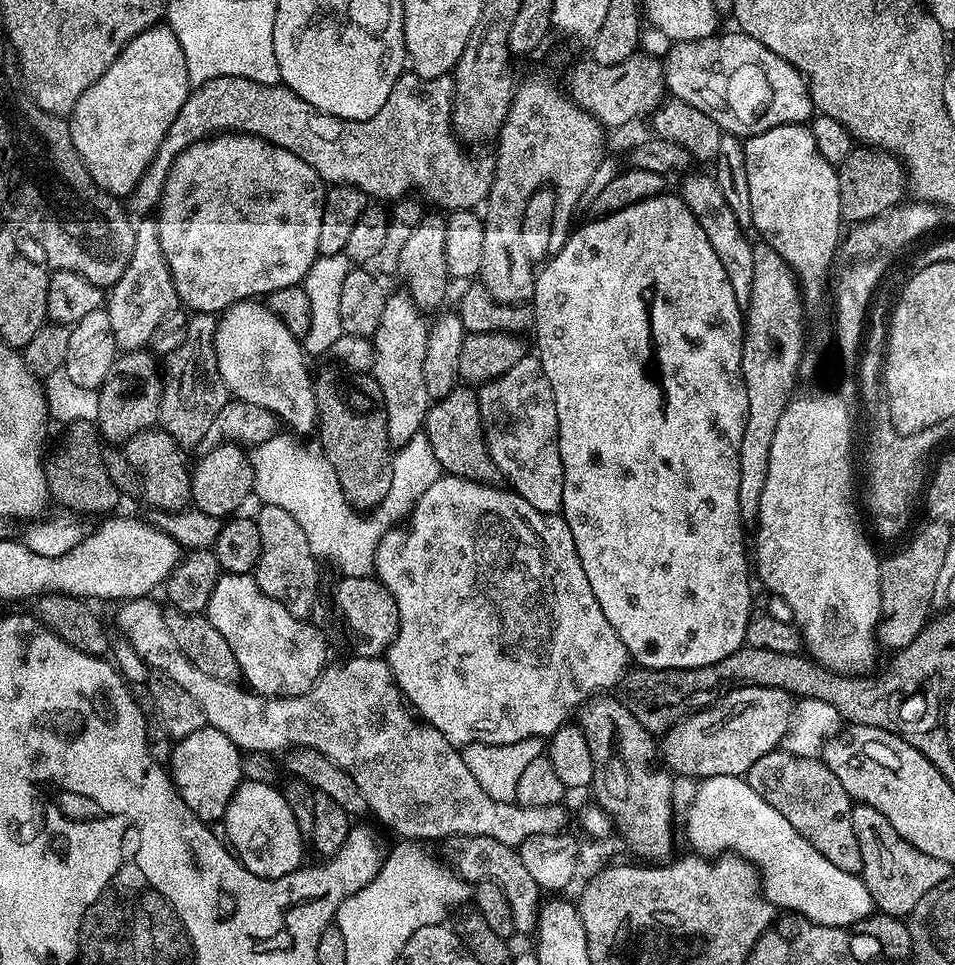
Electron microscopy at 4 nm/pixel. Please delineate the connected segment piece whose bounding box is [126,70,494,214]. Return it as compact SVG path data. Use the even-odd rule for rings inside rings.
M408 70L404 75L399 76L396 79L396 85L394 90L390 94L390 98L386 98L386 106L382 106L382 110L378 110L378 114L374 114L374 118L369 120L343 120L337 116L331 116L325 112L319 112L317 108L312 108L306 102L302 102L302 98L298 98L298 94L294 94L291 90L280 84L259 84L253 80L247 80L246 78L234 78L233 76L223 76L222 78L216 78L206 84L199 85L189 95L188 101L182 106L182 110L178 114L178 118L170 126L168 131L168 137L162 142L162 146L158 150L158 154L150 162L150 166L142 174L142 178L138 182L138 186L132 192L132 195L127 197L126 204L133 213L144 212L140 214L148 214L148 212L157 207L164 193L164 187L168 182L168 176L172 173L172 165L176 163L176 160L184 149L190 144L196 143L198 140L206 140L217 134L243 134L246 136L257 136L262 138L266 142L270 142L274 146L279 148L285 148L290 150L290 154L298 154L298 158L302 158L302 162L306 162L318 175L320 175L325 182L329 185L335 186L338 184L349 184L354 186L358 190L362 190L365 196L371 198L376 202L384 202L380 200L394 200L393 202L400 202L405 199L409 194L417 188L426 199L432 204L437 204L440 208L448 208L447 210L476 210L487 201L488 191L492 185L492 177L494 175L494 164L491 159L488 160L475 160L472 156L467 156L460 147L462 147L461 141L458 139L453 126L452 126L452 108L454 101L454 80L451 75L439 76L433 80L427 80L421 76L416 75L415 72Z

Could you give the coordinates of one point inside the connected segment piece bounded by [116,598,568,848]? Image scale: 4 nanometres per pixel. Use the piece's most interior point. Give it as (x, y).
(414, 780)

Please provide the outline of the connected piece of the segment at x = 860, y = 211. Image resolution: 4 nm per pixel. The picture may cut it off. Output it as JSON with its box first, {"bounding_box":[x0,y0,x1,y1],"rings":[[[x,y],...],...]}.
{"bounding_box":[840,146,908,221],"rings":[[[856,146],[844,159],[840,172],[840,206],[847,215],[849,212],[853,216],[853,221],[872,220],[897,207],[905,199],[908,187],[906,169],[893,153],[871,146]]]}

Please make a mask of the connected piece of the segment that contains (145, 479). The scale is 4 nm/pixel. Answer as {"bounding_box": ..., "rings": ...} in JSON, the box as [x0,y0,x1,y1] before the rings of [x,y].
{"bounding_box":[122,426,192,512],"rings":[[[159,426],[134,434],[122,446],[124,457],[132,463],[139,487],[144,487],[144,500],[148,508],[162,512],[178,512],[192,504],[192,474],[190,464],[184,461],[185,449]]]}

